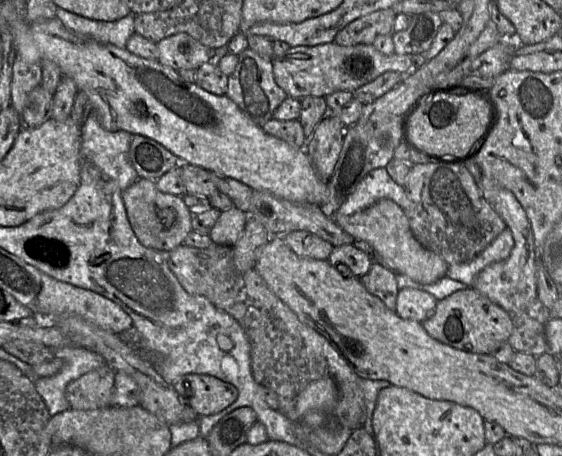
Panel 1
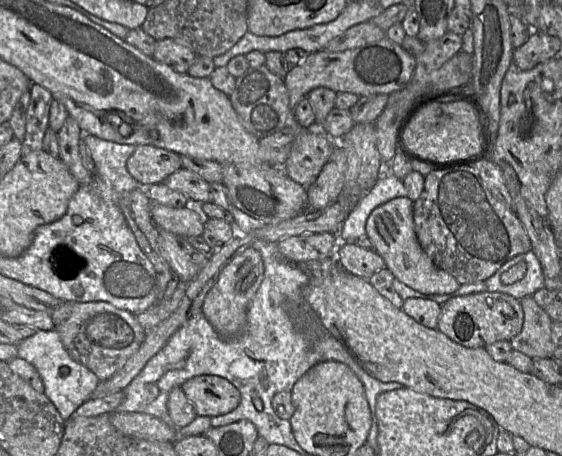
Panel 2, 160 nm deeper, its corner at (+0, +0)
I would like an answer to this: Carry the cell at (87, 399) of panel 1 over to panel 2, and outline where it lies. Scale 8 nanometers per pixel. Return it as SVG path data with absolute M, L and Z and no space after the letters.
M63 301L52 311L51 317L54 330L60 335L62 344L70 357L91 370L100 382L109 379L124 366L127 359L139 349L146 334L135 315L103 301L84 303Z

